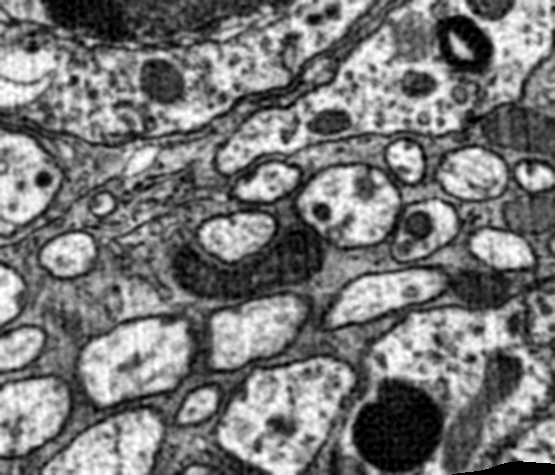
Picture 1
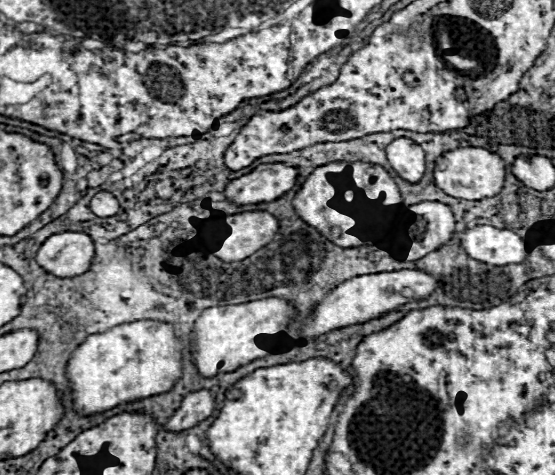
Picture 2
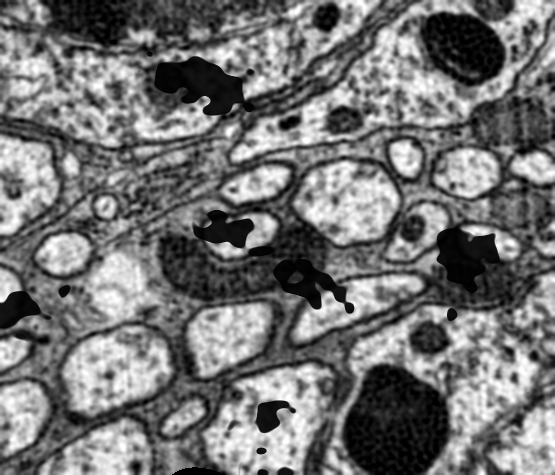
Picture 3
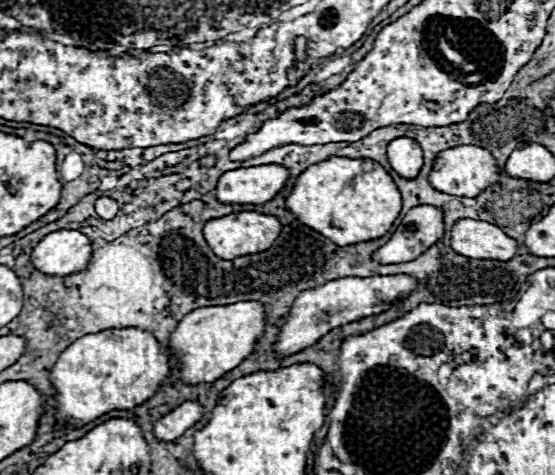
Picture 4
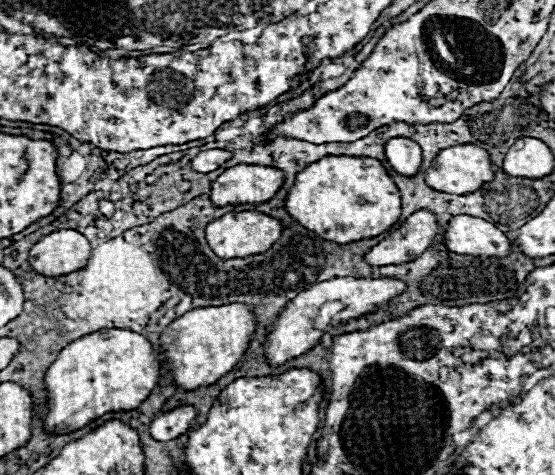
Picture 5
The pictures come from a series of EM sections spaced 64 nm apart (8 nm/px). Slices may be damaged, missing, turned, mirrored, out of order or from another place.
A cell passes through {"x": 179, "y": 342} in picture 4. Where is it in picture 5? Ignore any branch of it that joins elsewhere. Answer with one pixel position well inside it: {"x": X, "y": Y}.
{"x": 203, "y": 346}

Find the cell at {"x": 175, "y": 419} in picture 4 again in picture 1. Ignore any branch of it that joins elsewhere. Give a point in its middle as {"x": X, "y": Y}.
{"x": 200, "y": 406}

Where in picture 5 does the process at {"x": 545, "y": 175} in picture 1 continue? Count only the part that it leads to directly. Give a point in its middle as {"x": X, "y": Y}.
{"x": 529, "y": 158}

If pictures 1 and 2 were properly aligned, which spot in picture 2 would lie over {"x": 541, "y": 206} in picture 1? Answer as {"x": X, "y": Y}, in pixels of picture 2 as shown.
{"x": 541, "y": 206}

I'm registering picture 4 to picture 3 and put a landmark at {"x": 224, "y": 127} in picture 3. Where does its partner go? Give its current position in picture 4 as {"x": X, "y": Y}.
{"x": 224, "y": 127}

